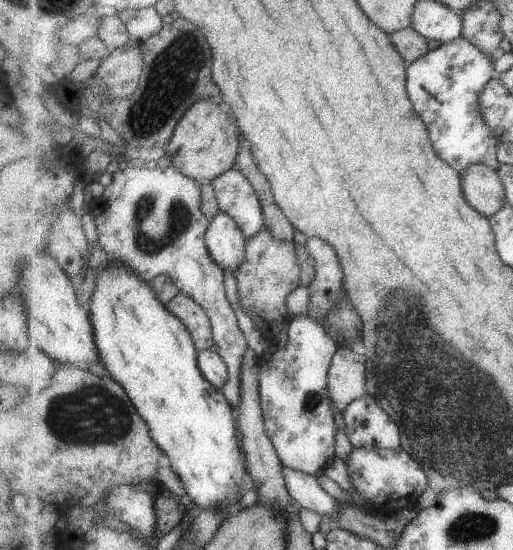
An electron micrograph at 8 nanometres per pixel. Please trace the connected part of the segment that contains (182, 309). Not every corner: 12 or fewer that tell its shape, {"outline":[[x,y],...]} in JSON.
{"outline":[[180,293],[165,308],[188,328],[199,352],[216,344],[211,318]]}

